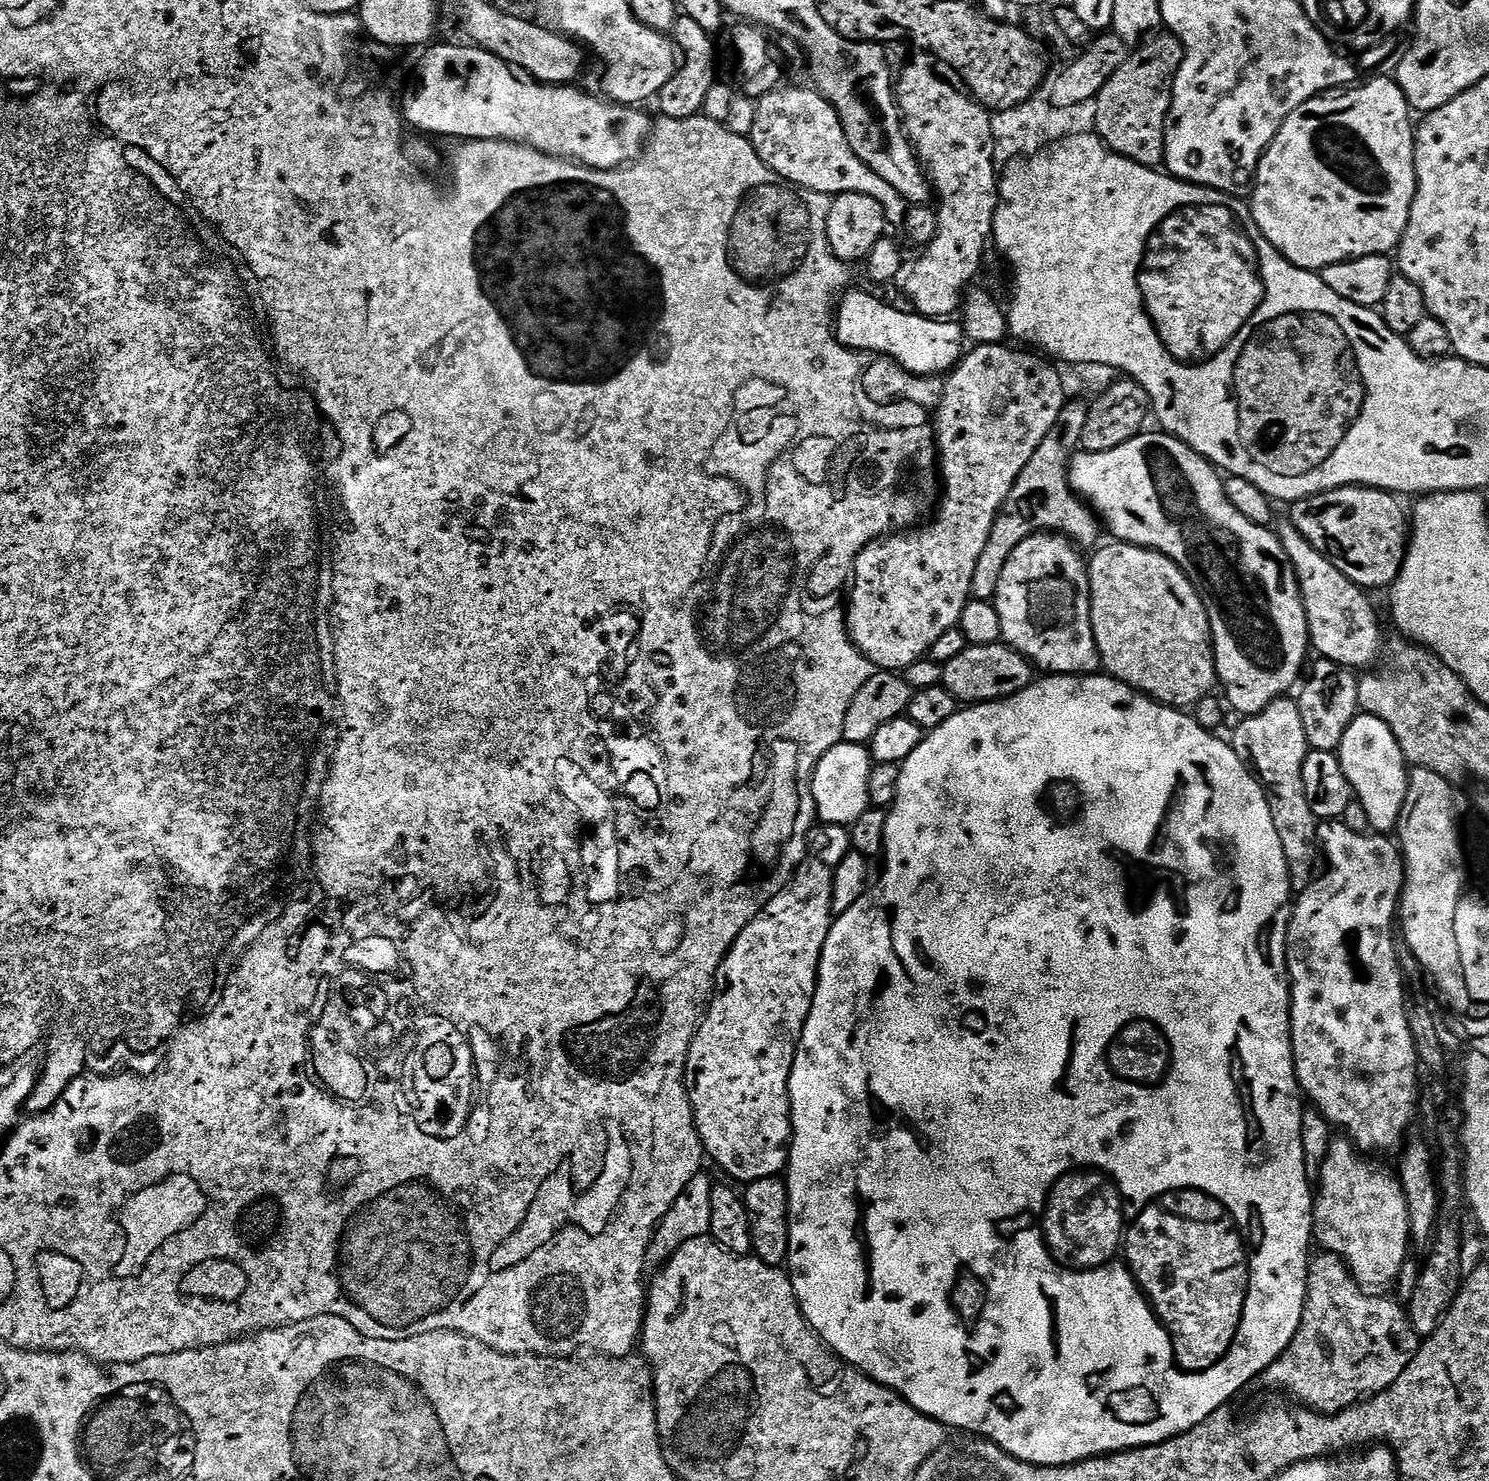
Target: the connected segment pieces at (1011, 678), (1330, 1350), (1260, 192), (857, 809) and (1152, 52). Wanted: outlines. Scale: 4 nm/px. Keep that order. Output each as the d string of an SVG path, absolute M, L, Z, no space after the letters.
M997 642L978 646L969 644L958 654L958 658L950 658L944 664L944 688L961 705L994 704L1010 698L1032 685L1034 666L1018 650L1008 644Z
M1324 1250L1319 1254L1321 1256L1313 1255L1308 1261L1308 1289L1298 1334L1294 1334L1288 1349L1272 1363L1262 1380L1272 1388L1285 1388L1293 1396L1293 1401L1314 1412L1335 1414L1377 1392L1386 1391L1391 1384L1398 1382L1412 1359L1419 1354L1422 1338L1415 1332L1403 1303L1400 1305L1396 1300L1387 1300L1384 1294L1365 1290L1348 1265L1332 1252Z
M1380 76L1377 80L1368 80L1346 88L1333 88L1319 96L1310 98L1278 130L1274 142L1264 152L1260 164L1256 167L1254 187L1251 189L1250 209L1251 221L1255 231L1263 239L1268 240L1280 253L1288 259L1290 264L1304 268L1307 272L1319 273L1331 264L1342 263L1347 260L1362 259L1364 256L1383 256L1392 254L1399 249L1400 239L1404 237L1406 222L1410 218L1410 206L1414 202L1416 193L1416 138L1414 135L1413 113L1408 107L1408 100L1395 79Z
M835 744L820 759L812 775L812 797L816 803L817 817L826 824L850 826L868 811L868 787L874 761L869 749L862 744Z
M1167 30L1148 33L1129 51L1122 66L1118 66L1110 82L1106 82L1094 101L1094 132L1111 152L1147 168L1159 169L1164 164L1174 78L1183 61L1182 42Z

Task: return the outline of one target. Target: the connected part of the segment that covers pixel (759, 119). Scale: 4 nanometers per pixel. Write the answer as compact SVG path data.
M784 86L755 103L752 130L749 130L748 137L760 160L766 162L780 179L799 188L826 193L833 198L850 192L874 198L883 208L885 223L889 227L903 227L910 207L908 201L890 182L883 181L858 158L846 139L837 111L817 90L808 88Z

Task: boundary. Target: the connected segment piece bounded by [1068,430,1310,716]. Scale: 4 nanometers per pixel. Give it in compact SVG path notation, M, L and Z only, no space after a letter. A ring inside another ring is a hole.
M1145 430L1139 436L1130 438L1130 442L1126 442L1122 446L1114 446L1114 450L1102 450L1101 452L1077 451L1077 456L1075 453L1068 465L1068 480L1071 481L1076 495L1091 505L1096 515L1106 525L1107 531L1109 528L1116 535L1113 537L1117 541L1126 544L1137 544L1140 548L1152 548L1156 552L1161 552L1163 556L1170 558L1191 578L1196 589L1200 592L1200 597L1204 599L1204 605L1210 618L1212 645L1216 651L1216 674L1222 688L1224 684L1225 693L1223 692L1223 695L1226 700L1226 695L1228 695L1229 701L1227 700L1227 703L1229 705L1232 703L1240 711L1240 714L1257 716L1263 708L1270 706L1275 700L1287 697L1291 693L1288 691L1292 687L1295 689L1301 683L1302 675L1300 676L1300 671L1304 668L1304 659L1307 658L1308 652L1310 656L1308 619L1304 609L1304 599L1300 596L1300 583L1296 581L1296 571L1286 554L1286 550L1280 544L1279 535L1275 531L1263 528L1246 518L1242 518L1242 514L1238 514L1238 510L1234 510L1230 498L1226 498L1224 493L1224 480L1221 473L1213 465L1209 464L1204 457L1199 456L1197 452L1192 451L1188 445L1183 444L1176 436L1170 436L1163 430L1155 431Z

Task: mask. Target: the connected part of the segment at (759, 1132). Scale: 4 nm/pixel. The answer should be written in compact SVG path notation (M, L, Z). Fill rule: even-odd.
M811 858L805 859L799 864L792 880L776 895L776 897L748 922L746 930L738 934L734 946L729 950L728 957L720 966L720 971L714 980L714 995L707 1005L706 1011L696 1030L696 1036L692 1039L690 1054L688 1055L688 1071L684 1078L684 1086L688 1090L688 1100L692 1103L692 1113L696 1119L696 1129L704 1143L705 1153L713 1160L722 1171L736 1180L751 1182L758 1179L770 1179L779 1177L787 1169L788 1154L792 1142L792 1103L788 1097L790 1086L790 1074L794 1066L796 1048L802 1038L802 1030L806 1026L806 1018L812 1009L812 999L816 993L816 982L820 978L820 955L824 949L824 943L828 932L832 929L834 919L834 869L822 862Z

